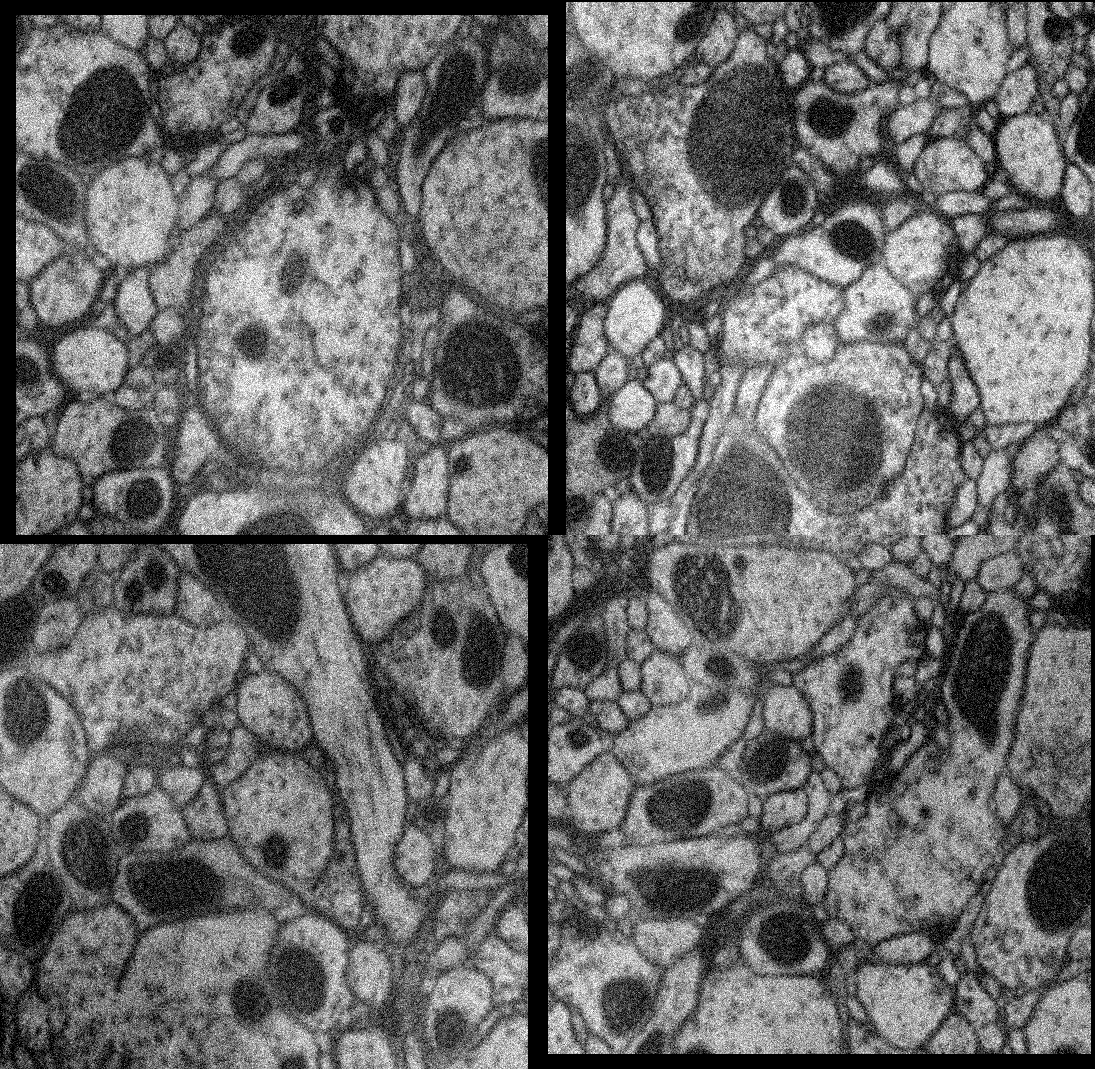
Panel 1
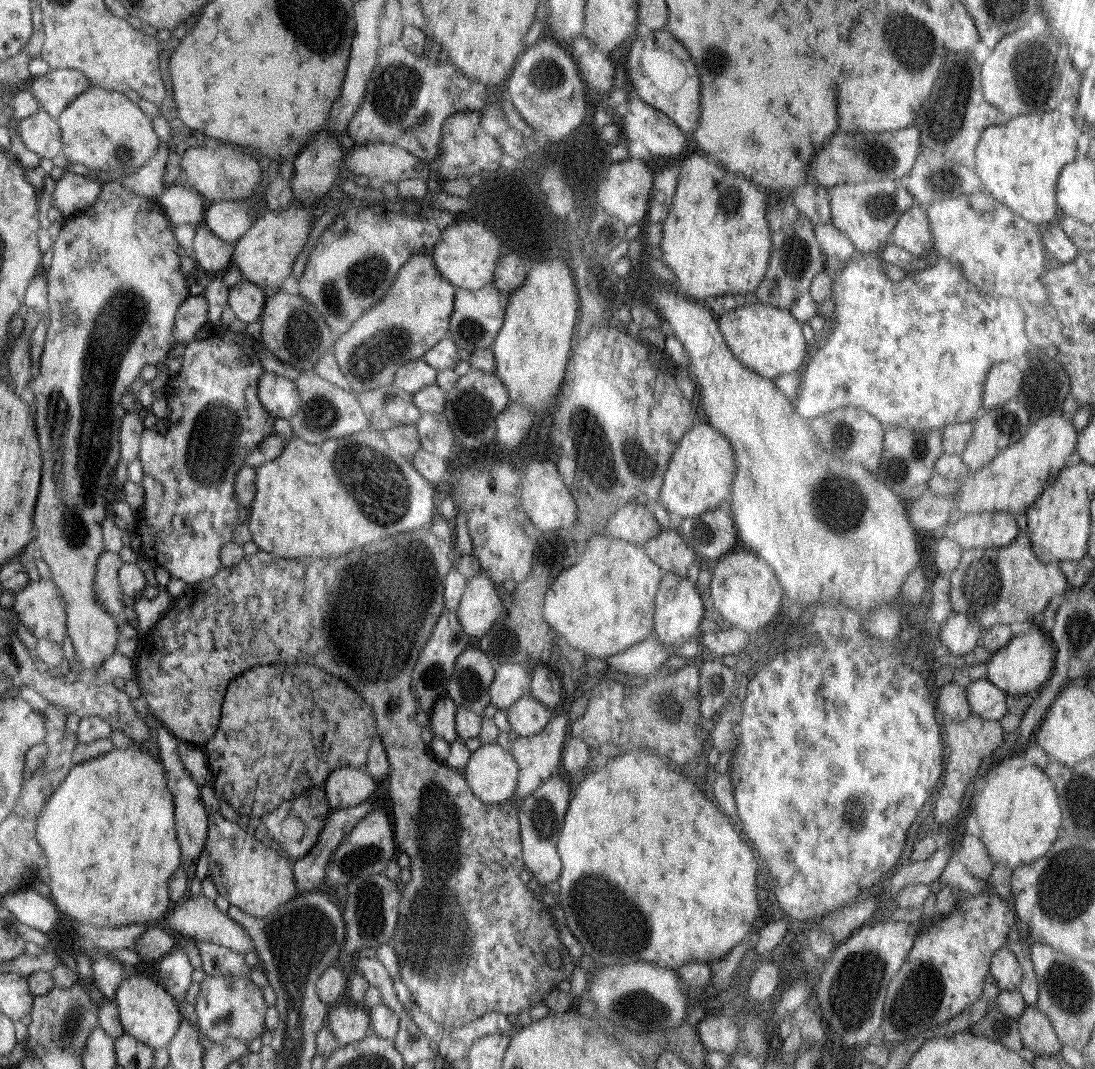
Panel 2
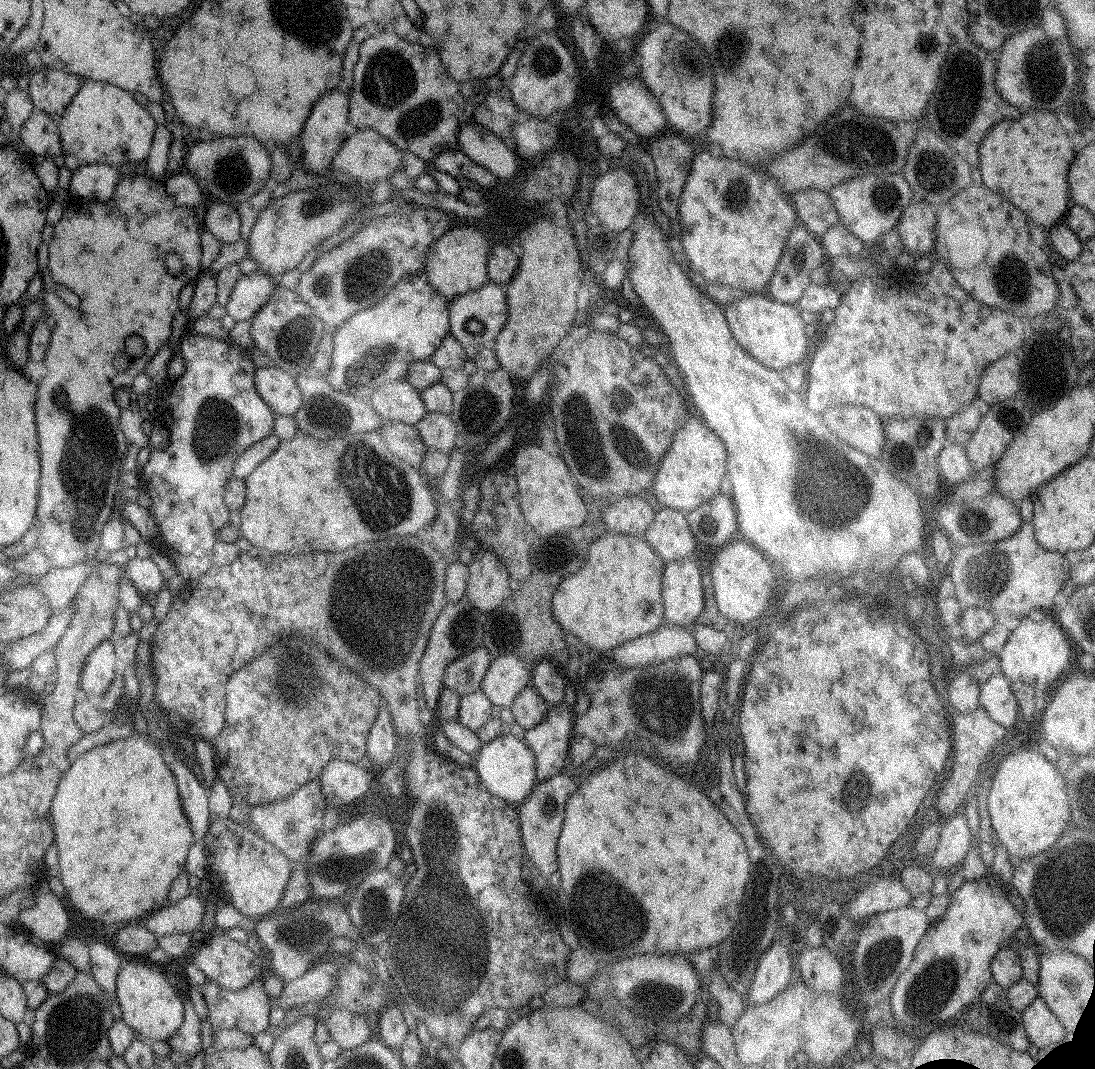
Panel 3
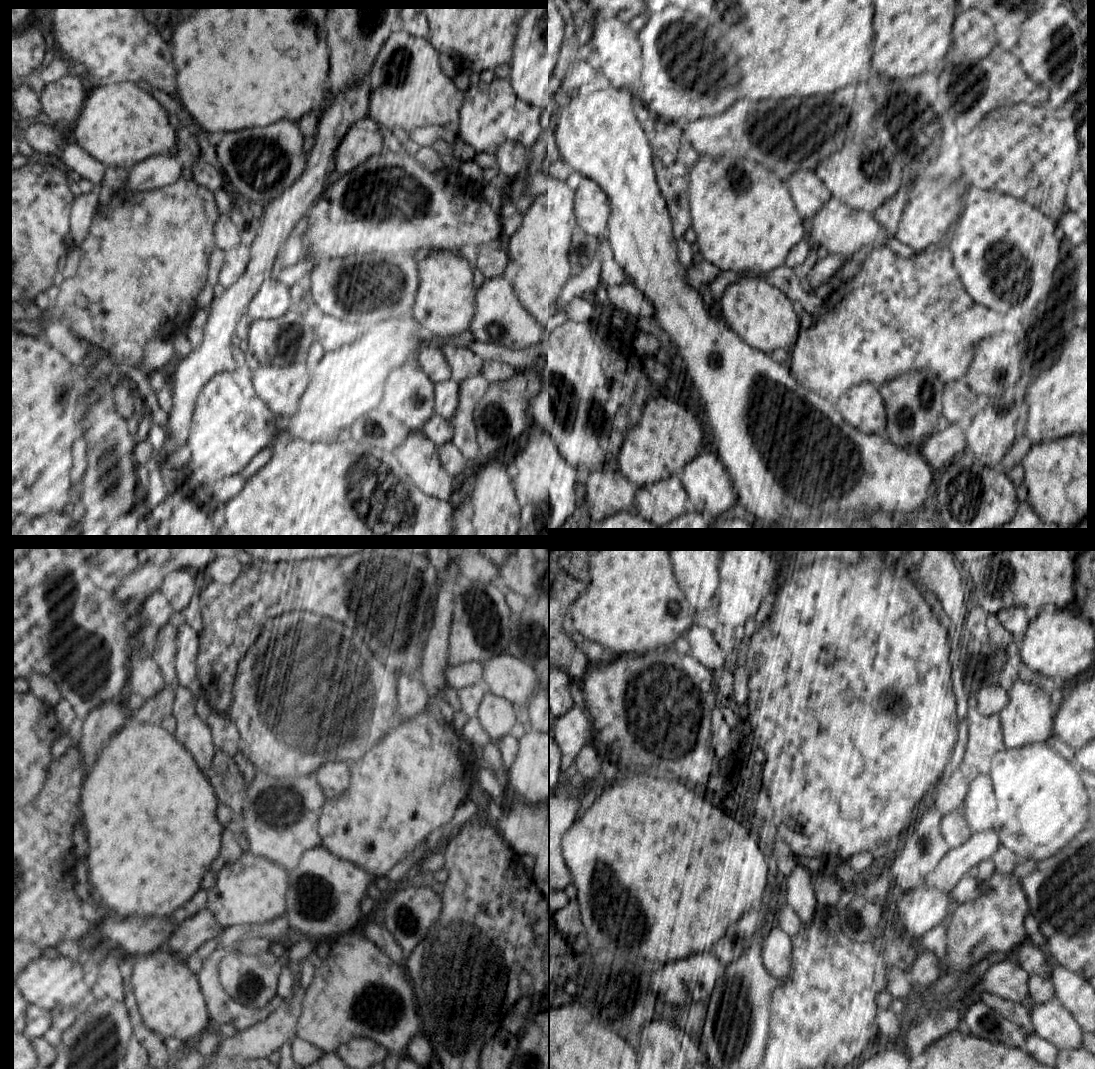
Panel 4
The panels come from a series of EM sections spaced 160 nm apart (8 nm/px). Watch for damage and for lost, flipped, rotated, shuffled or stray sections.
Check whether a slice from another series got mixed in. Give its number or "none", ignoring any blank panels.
none

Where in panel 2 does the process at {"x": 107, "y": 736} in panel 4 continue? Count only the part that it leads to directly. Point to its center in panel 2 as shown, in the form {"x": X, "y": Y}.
{"x": 116, "y": 280}

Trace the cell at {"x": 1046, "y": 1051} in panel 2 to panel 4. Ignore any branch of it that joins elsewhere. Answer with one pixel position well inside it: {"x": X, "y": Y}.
{"x": 1052, "y": 1022}

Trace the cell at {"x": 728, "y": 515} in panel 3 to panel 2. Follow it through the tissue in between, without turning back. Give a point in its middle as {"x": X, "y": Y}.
{"x": 713, "y": 535}

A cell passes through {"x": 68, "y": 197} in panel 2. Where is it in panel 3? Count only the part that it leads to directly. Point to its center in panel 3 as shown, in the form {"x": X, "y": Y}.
{"x": 91, "y": 183}

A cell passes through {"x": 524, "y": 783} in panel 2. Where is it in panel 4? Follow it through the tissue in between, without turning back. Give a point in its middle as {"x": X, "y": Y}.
{"x": 571, "y": 732}

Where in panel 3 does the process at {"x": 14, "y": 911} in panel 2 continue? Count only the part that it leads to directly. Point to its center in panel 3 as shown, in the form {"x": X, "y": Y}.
{"x": 47, "y": 921}

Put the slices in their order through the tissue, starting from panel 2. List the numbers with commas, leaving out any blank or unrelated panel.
2, 3, 1, 4

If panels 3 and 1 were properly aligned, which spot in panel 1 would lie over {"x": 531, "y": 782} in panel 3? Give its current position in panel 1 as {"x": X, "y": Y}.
{"x": 624, "y": 295}

